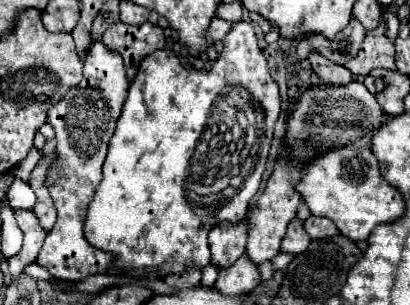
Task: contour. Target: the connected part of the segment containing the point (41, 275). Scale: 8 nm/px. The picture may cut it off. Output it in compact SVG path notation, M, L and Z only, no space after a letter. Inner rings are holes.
M36 262L28 264L24 270L27 274L29 274L29 276L36 280L51 282L54 279L54 277L49 273L47 269L39 266Z

